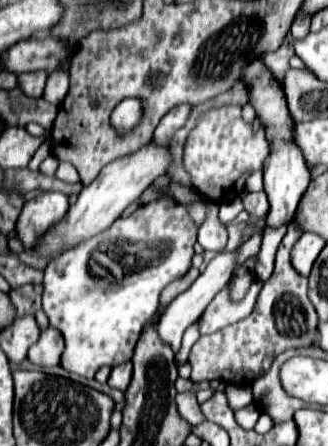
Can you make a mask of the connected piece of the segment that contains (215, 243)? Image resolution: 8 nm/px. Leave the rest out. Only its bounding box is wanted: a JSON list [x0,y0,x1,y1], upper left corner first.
[199,202,227,252]

